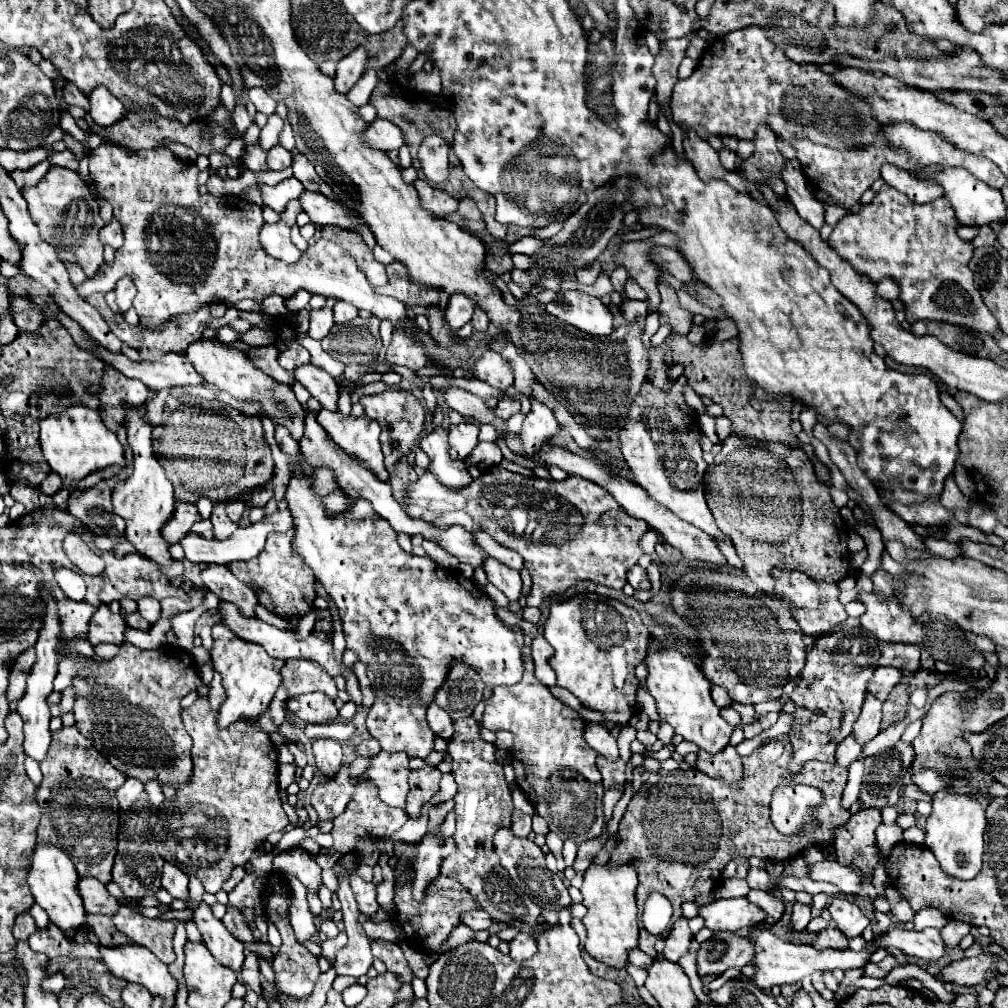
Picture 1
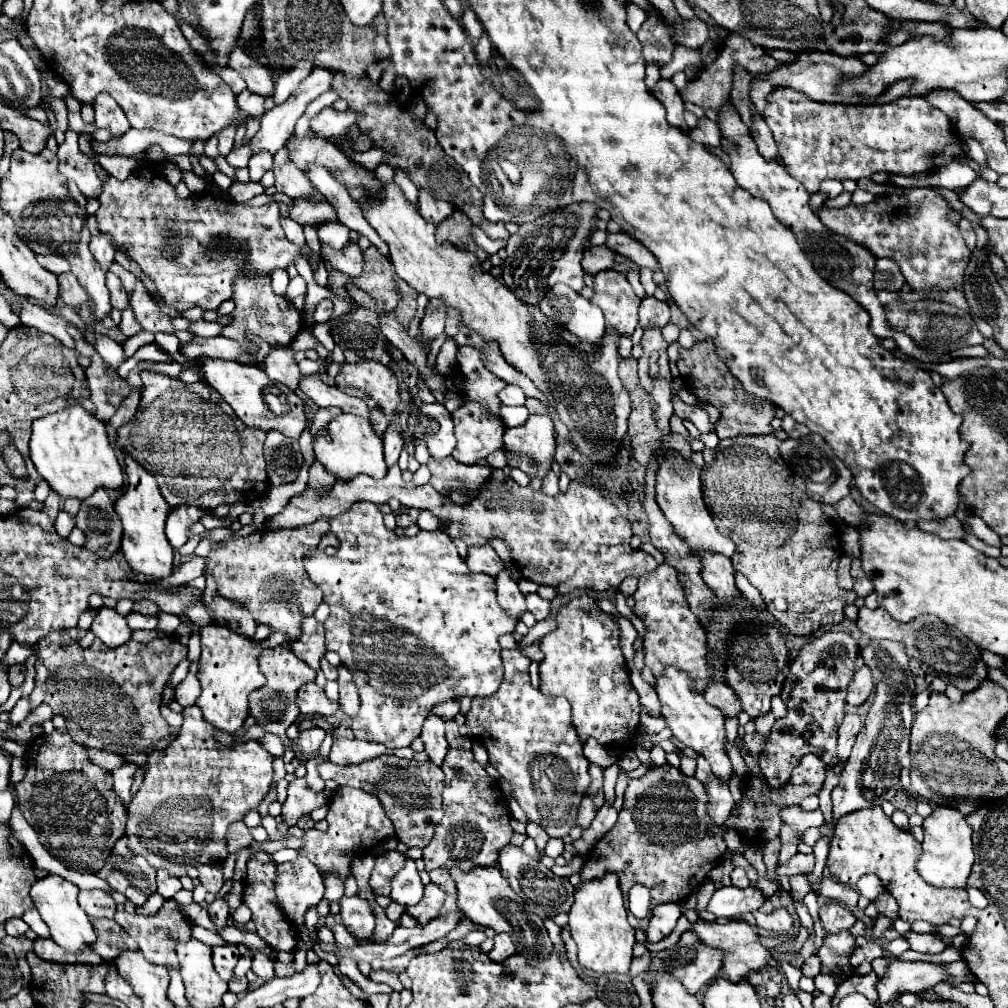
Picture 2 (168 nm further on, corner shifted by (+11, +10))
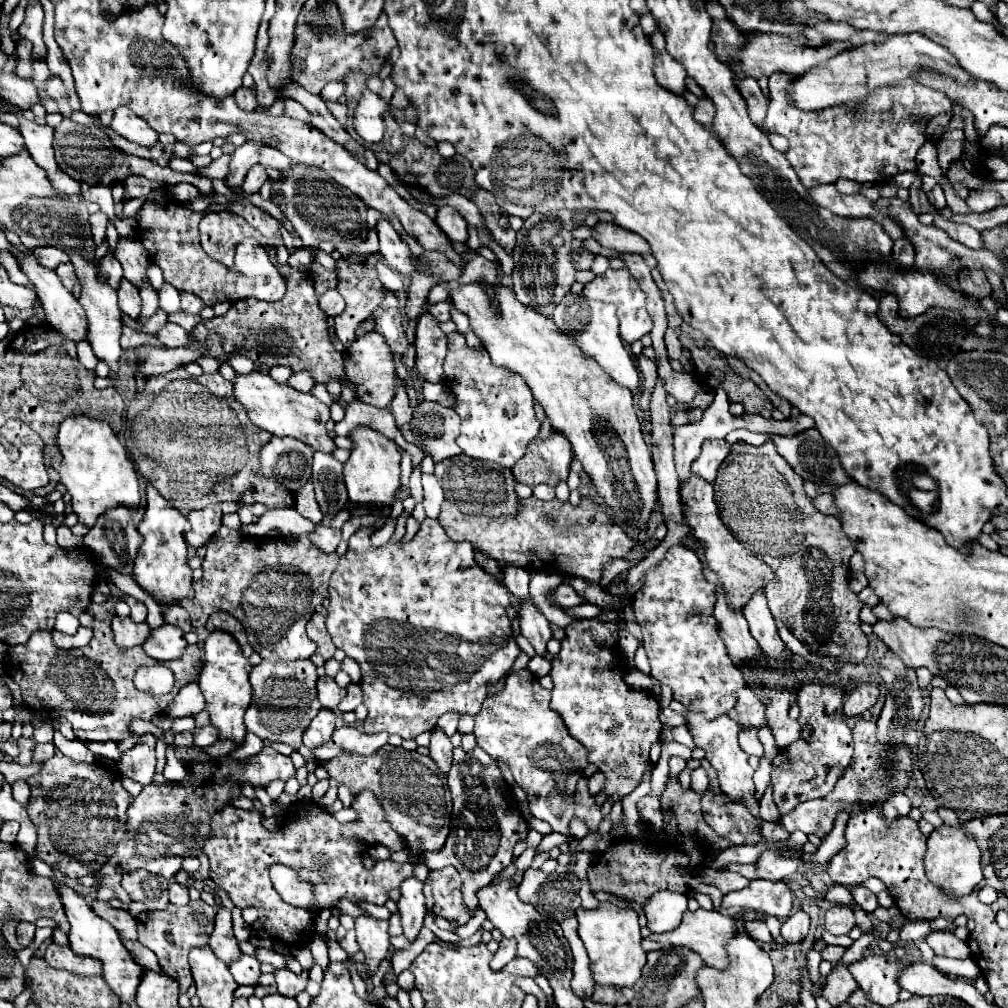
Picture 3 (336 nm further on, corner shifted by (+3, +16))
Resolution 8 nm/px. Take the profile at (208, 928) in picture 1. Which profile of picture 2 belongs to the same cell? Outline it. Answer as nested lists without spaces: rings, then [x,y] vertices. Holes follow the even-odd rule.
[[[223,944],[223,946],[213,948],[213,966],[225,982],[229,982],[233,978],[233,968],[235,968],[237,960],[239,960],[237,944]]]

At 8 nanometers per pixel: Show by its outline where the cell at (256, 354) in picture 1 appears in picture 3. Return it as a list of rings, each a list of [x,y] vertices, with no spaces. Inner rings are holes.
[[[167,322],[167,324],[157,332],[157,338],[159,338],[159,342],[161,342],[163,346],[167,346],[167,348],[177,348],[177,346],[193,344],[191,334],[187,334],[187,330],[183,330],[181,326],[171,324],[171,322]]]

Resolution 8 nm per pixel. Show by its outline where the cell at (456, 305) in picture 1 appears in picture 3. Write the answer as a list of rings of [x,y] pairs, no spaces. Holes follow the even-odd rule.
[[[421,314],[415,328],[415,370],[425,382],[441,382],[443,380],[443,358],[447,352],[447,336],[439,328],[439,322],[429,314]]]

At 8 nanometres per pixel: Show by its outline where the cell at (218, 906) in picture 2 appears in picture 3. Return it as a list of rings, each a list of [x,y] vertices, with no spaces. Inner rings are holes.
[[[221,908],[217,912],[217,918],[215,918],[215,928],[213,928],[213,934],[209,938],[209,946],[213,948],[215,956],[219,960],[223,960],[227,966],[237,960],[237,956],[241,956],[241,950],[239,950],[239,944],[233,936],[233,928],[231,928],[231,912],[227,908]]]

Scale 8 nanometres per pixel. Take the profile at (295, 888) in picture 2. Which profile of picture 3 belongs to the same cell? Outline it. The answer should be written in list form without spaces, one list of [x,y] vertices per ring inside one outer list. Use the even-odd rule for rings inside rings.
[[[273,866],[271,868],[271,882],[275,890],[281,894],[281,898],[293,906],[299,908],[309,908],[313,900],[313,884],[305,882],[297,876],[295,870],[287,866]]]

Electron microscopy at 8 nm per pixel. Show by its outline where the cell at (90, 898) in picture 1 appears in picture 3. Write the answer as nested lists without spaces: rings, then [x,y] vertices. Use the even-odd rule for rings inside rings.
[[[95,900],[93,902],[93,912],[97,916],[101,916],[103,920],[107,920],[125,940],[137,940],[137,920],[127,912],[127,910],[115,910],[109,908],[107,902],[103,900]]]

